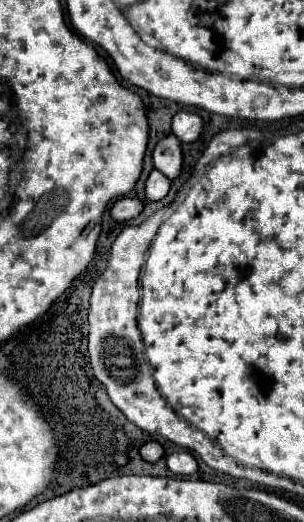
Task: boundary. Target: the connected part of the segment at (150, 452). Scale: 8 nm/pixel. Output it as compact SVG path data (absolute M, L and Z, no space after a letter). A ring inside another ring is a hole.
M145 442L141 446L141 456L147 462L157 462L163 456L163 446L159 442Z

